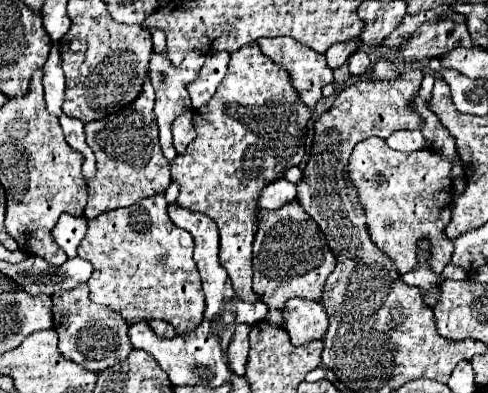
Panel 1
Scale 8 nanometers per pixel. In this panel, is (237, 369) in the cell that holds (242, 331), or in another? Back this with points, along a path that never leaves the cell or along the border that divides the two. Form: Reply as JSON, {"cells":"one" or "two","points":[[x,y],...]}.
{"cells":"one","points":[[238,348]]}

